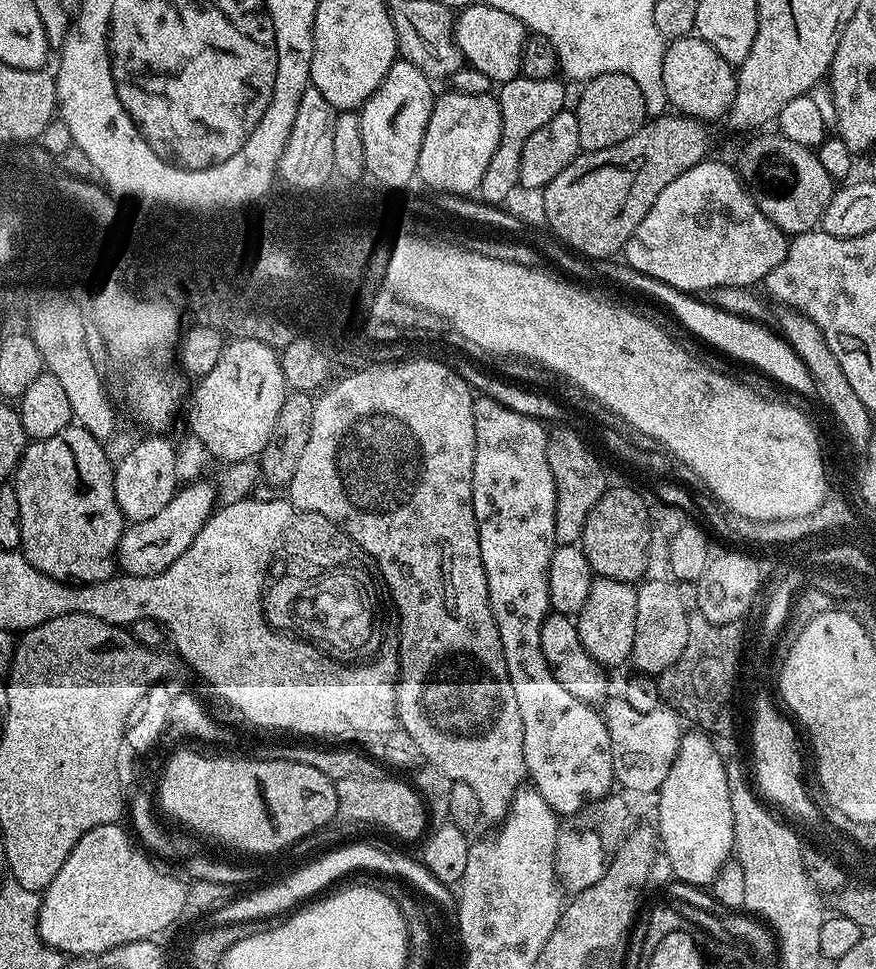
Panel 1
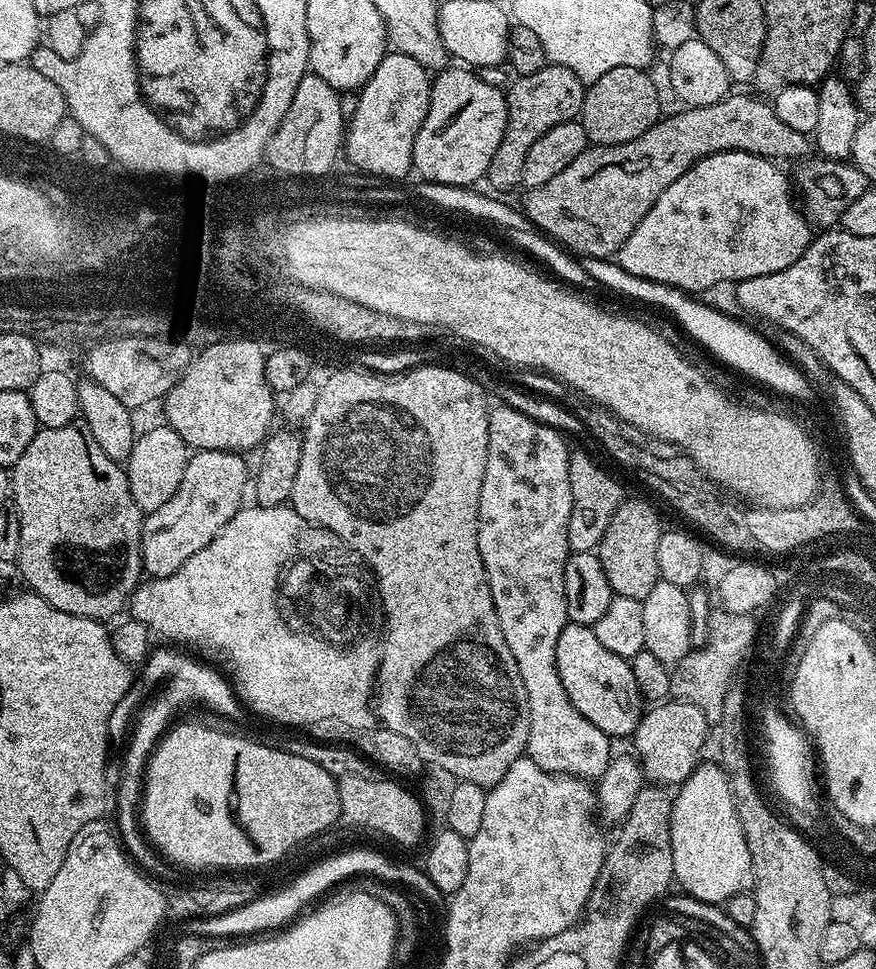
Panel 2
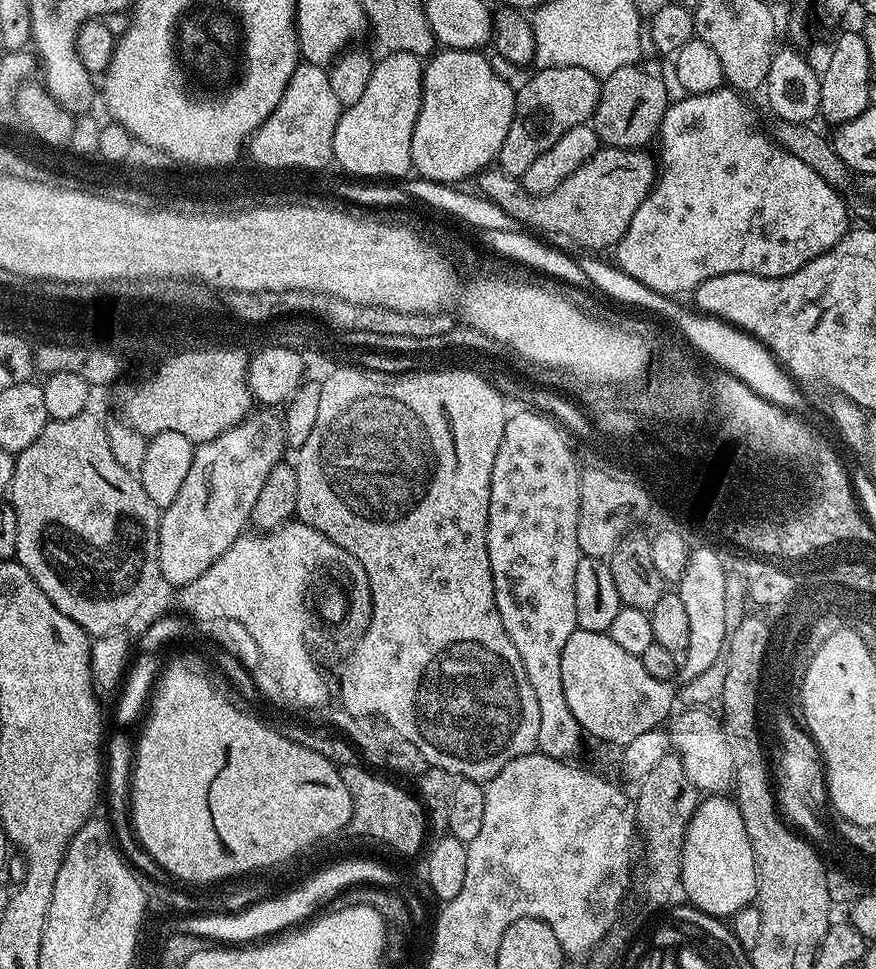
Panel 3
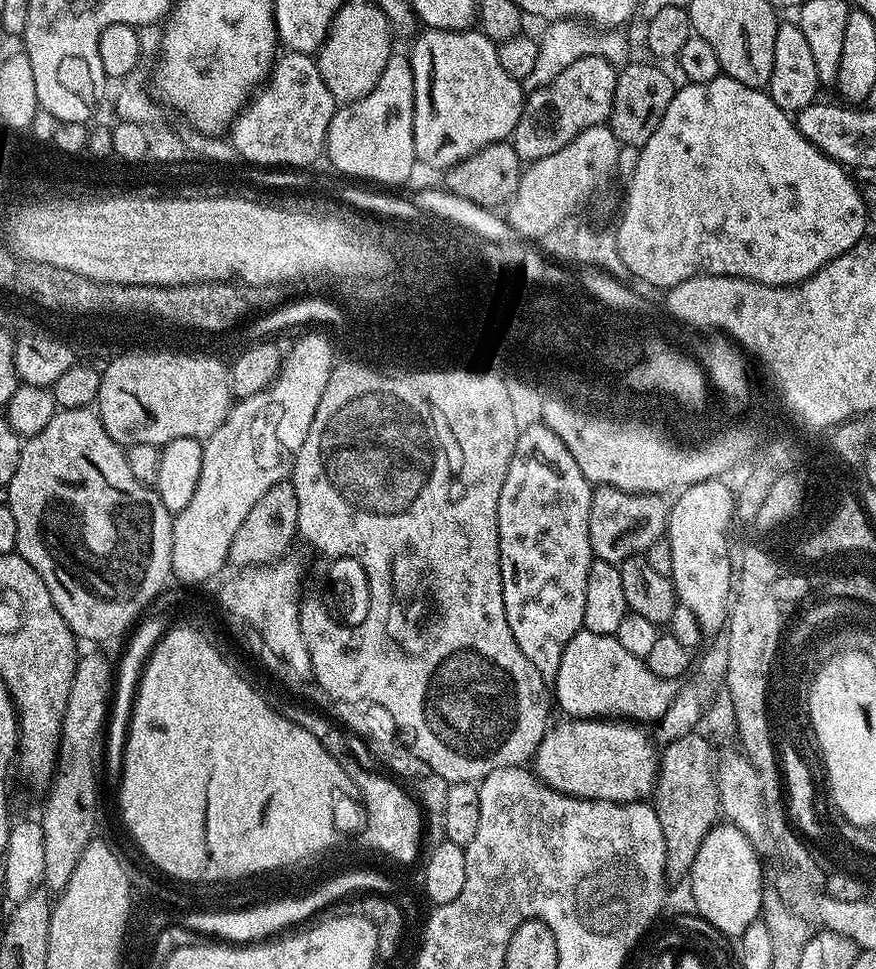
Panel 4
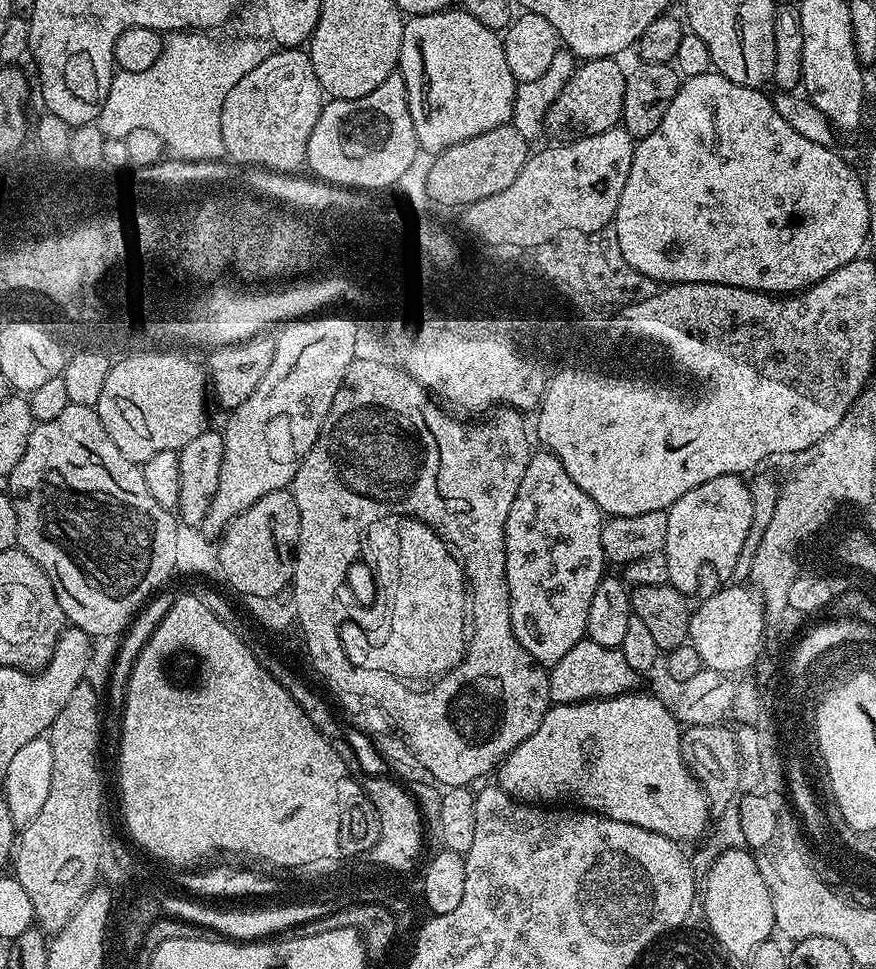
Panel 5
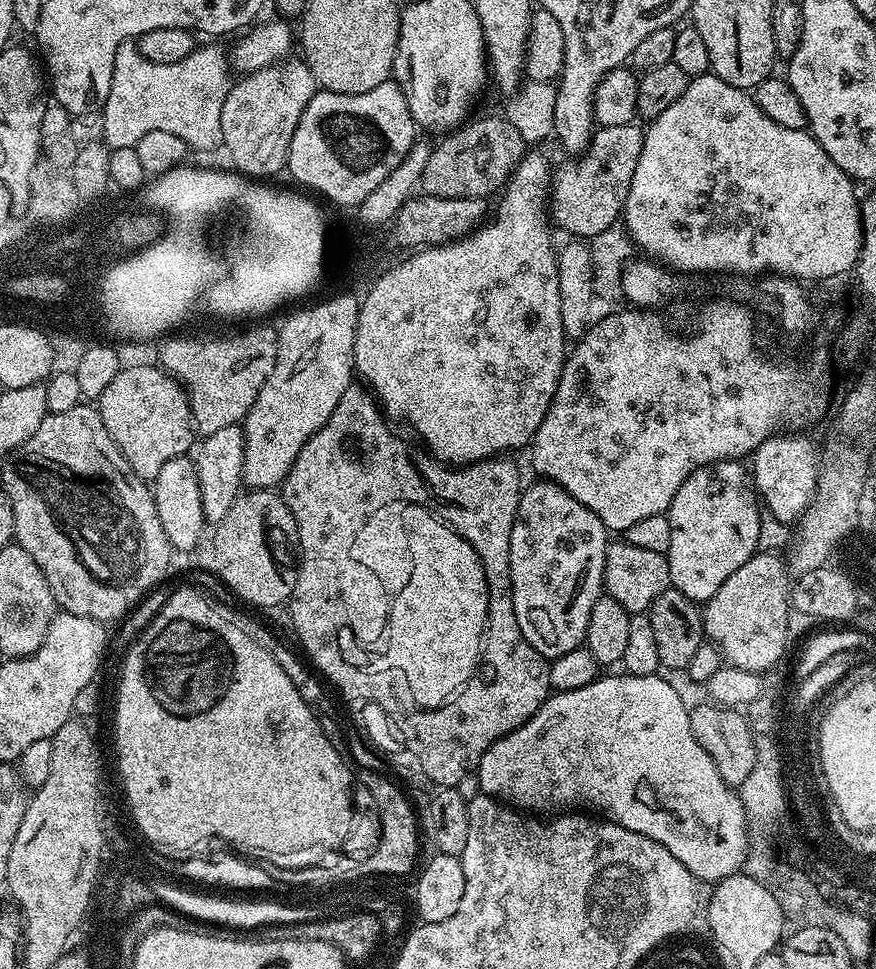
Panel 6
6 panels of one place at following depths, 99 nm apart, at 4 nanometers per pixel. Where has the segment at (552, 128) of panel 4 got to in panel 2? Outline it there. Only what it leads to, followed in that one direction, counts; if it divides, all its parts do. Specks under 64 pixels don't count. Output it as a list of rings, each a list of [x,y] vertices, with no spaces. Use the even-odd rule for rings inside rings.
[[[551,62],[542,70],[516,76],[509,83],[506,89],[506,130],[502,134],[502,142],[498,142],[498,150],[494,150],[494,158],[490,158],[486,177],[486,184],[493,188],[493,193],[506,194],[502,192],[521,187],[522,165],[526,162],[526,154],[530,154],[530,146],[534,146],[534,142],[538,142],[538,138],[542,138],[546,130],[579,117],[584,105],[585,87],[574,70]]]

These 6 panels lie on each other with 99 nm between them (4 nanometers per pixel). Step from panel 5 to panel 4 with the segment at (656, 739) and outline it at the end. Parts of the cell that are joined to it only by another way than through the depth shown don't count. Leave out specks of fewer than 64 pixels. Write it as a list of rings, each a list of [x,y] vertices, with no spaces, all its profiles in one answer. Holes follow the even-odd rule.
[[[626,720],[561,721],[549,727],[534,757],[534,771],[542,783],[567,796],[619,804],[644,802],[653,795],[658,748],[647,727]]]

